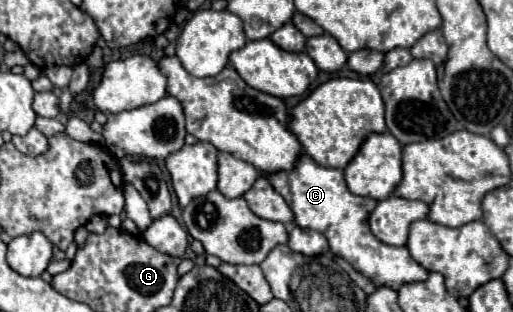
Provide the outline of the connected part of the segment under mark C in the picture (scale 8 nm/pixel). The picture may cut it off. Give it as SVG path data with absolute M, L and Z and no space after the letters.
M301 154L293 170L289 172L281 170L263 176L271 182L275 192L287 200L289 208L293 210L295 224L299 224L301 228L323 232L323 236L327 236L331 252L335 256L345 258L355 270L365 274L373 284L397 290L405 282L419 282L427 278L427 270L411 258L405 246L401 248L387 246L375 240L375 236L371 236L371 230L367 228L367 216L371 208L375 208L377 200L369 196L351 194L345 184L343 170L319 166L307 154Z

